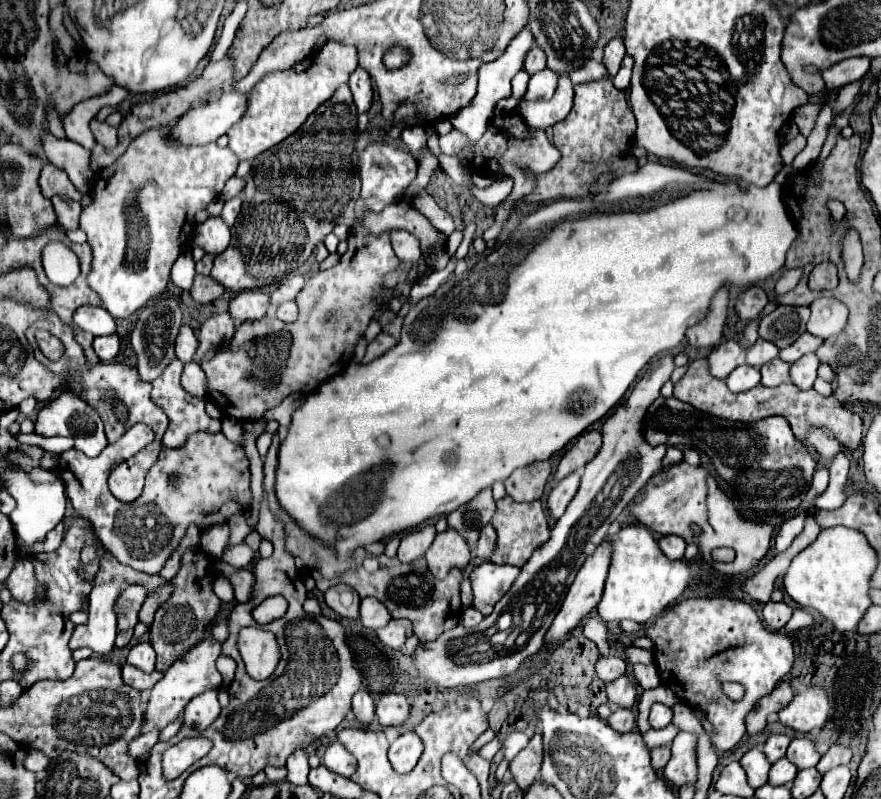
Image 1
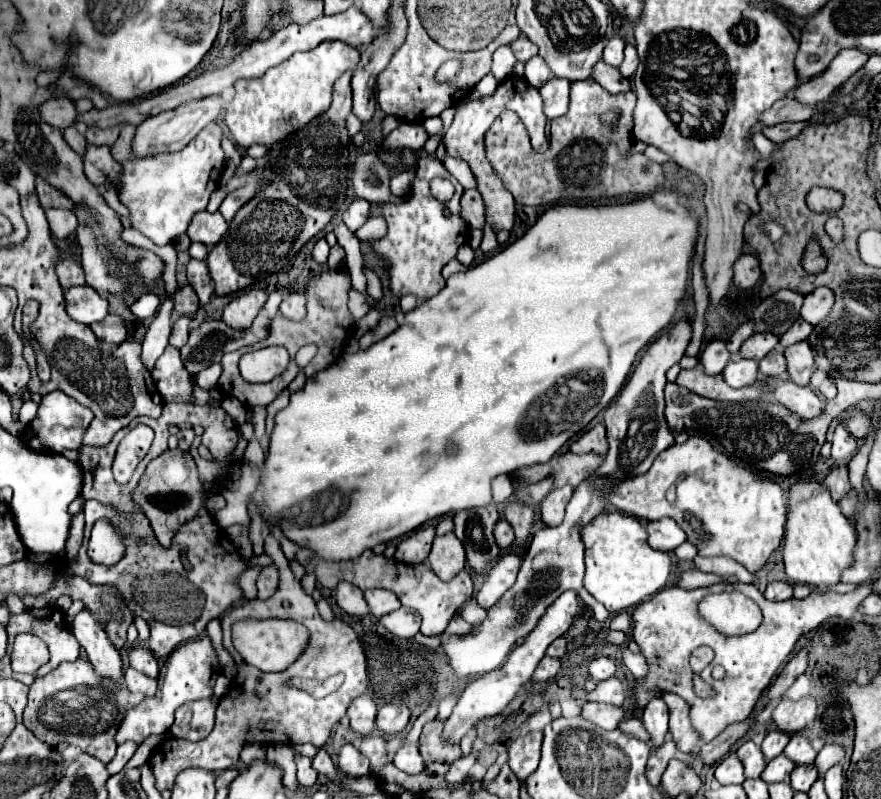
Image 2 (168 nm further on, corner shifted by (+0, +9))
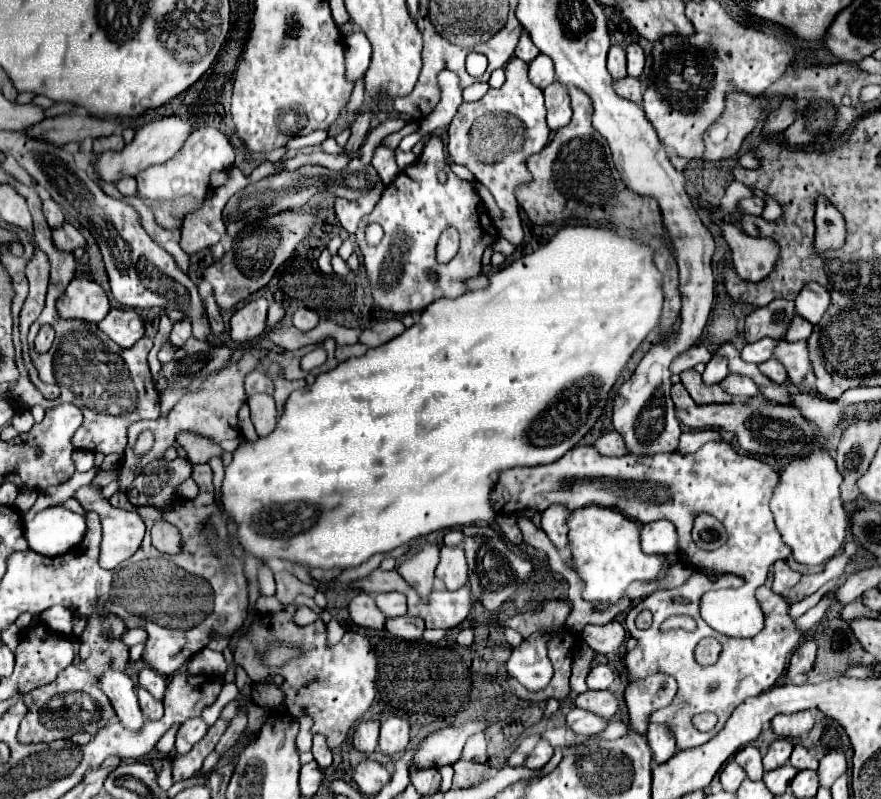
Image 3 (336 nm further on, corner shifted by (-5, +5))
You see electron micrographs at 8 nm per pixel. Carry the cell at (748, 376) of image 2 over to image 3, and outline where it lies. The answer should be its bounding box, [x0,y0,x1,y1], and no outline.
[720,374,758,398]

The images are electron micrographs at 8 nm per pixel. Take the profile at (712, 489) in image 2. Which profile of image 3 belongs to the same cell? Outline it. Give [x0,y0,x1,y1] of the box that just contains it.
[490,442,790,638]

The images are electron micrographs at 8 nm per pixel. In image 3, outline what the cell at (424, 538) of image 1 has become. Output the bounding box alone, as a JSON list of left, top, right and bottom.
[398,544,438,600]

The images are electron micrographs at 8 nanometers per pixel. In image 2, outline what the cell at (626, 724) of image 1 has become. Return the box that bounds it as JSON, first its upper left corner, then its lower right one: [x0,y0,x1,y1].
[581,702,625,730]

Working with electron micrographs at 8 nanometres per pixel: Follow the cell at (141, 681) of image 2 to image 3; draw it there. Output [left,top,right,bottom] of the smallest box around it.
[138,688,164,720]

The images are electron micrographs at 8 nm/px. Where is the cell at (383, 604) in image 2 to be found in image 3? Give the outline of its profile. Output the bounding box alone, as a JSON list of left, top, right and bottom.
[374,592,406,618]

